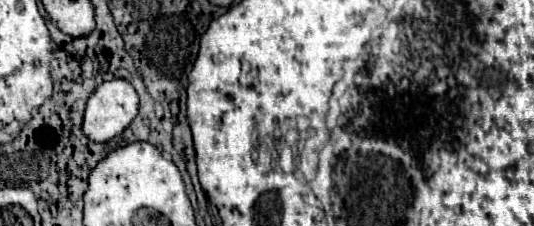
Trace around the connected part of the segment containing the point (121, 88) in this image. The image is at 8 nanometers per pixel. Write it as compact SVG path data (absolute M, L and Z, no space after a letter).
M124 79L104 81L102 85L96 87L96 91L86 101L82 131L90 141L106 143L106 141L114 139L116 135L120 135L130 125L130 121L136 117L136 113L138 113L138 95L136 95L134 87Z

